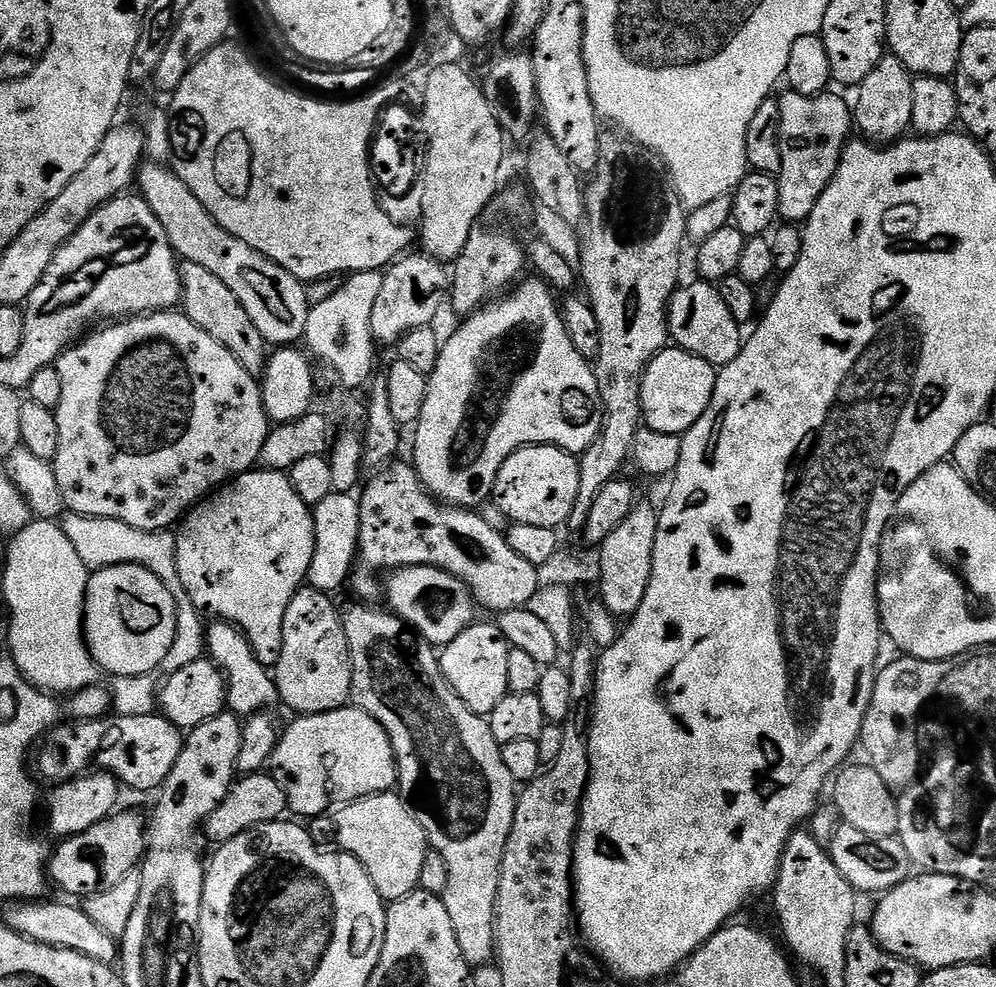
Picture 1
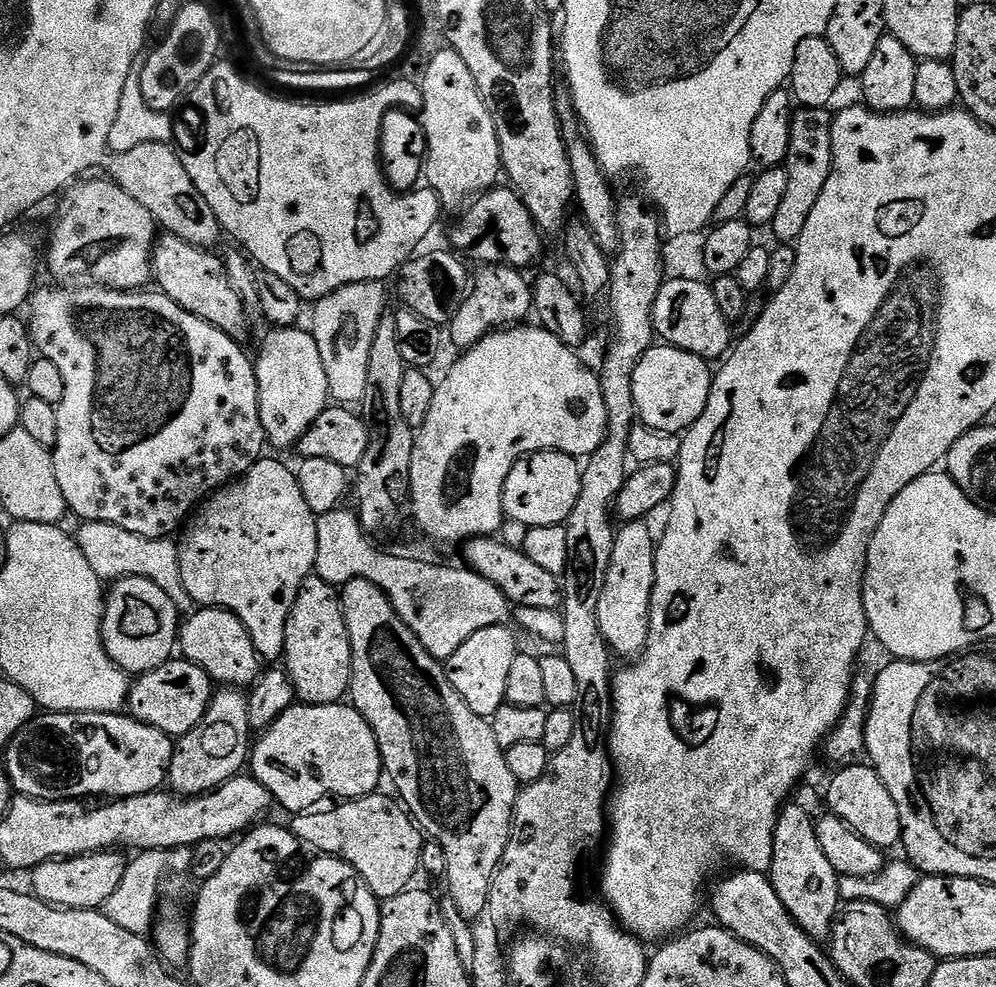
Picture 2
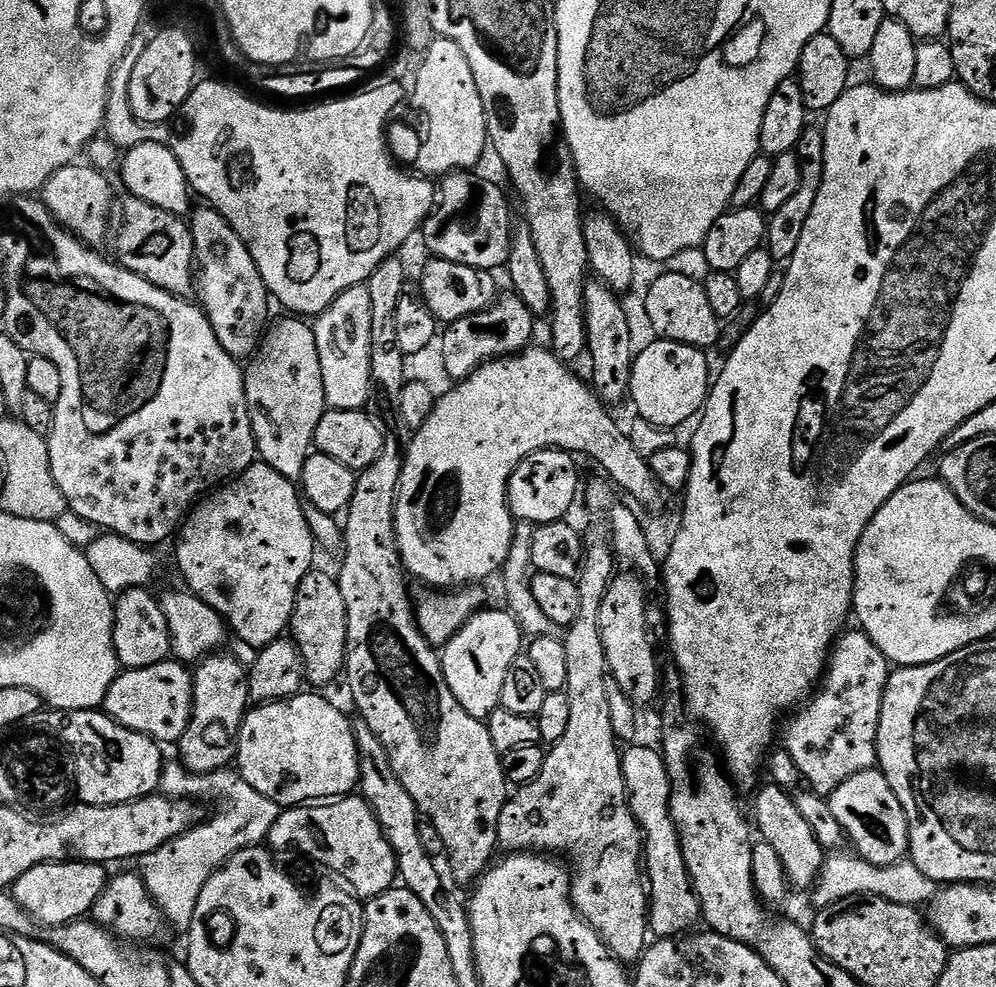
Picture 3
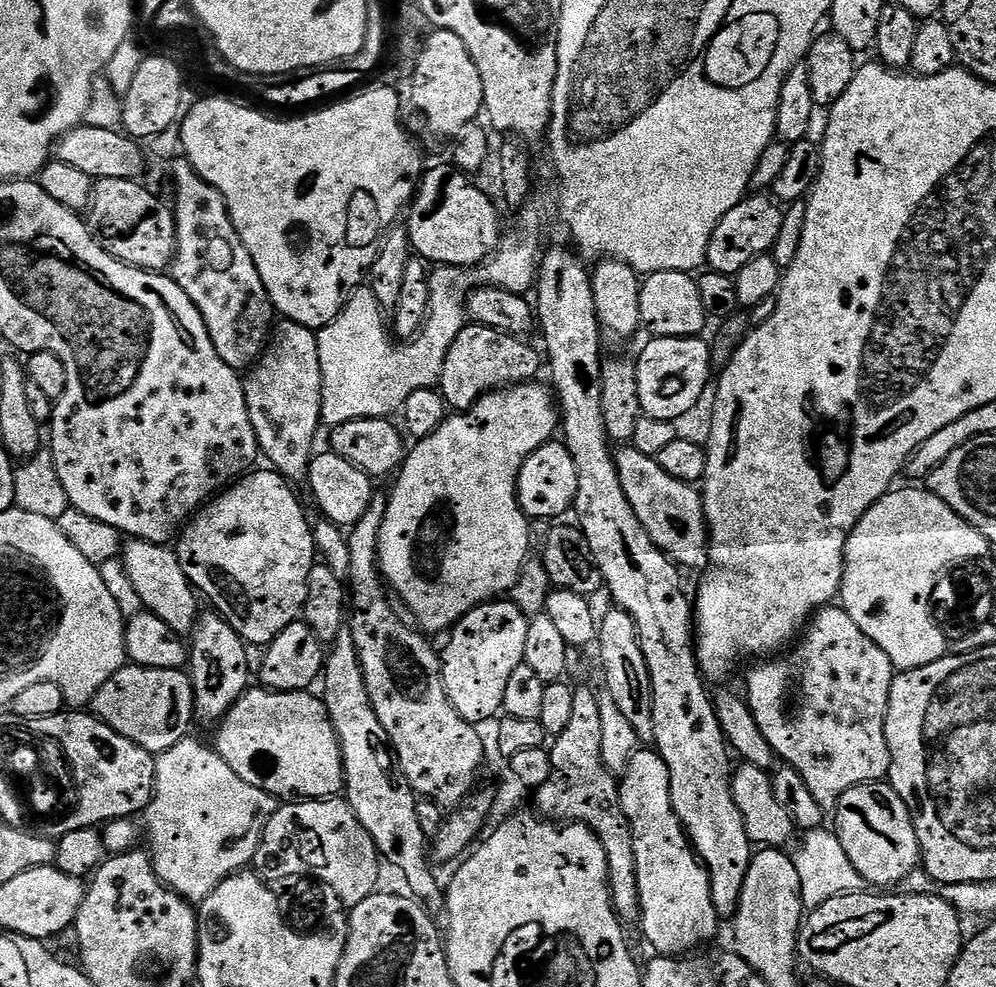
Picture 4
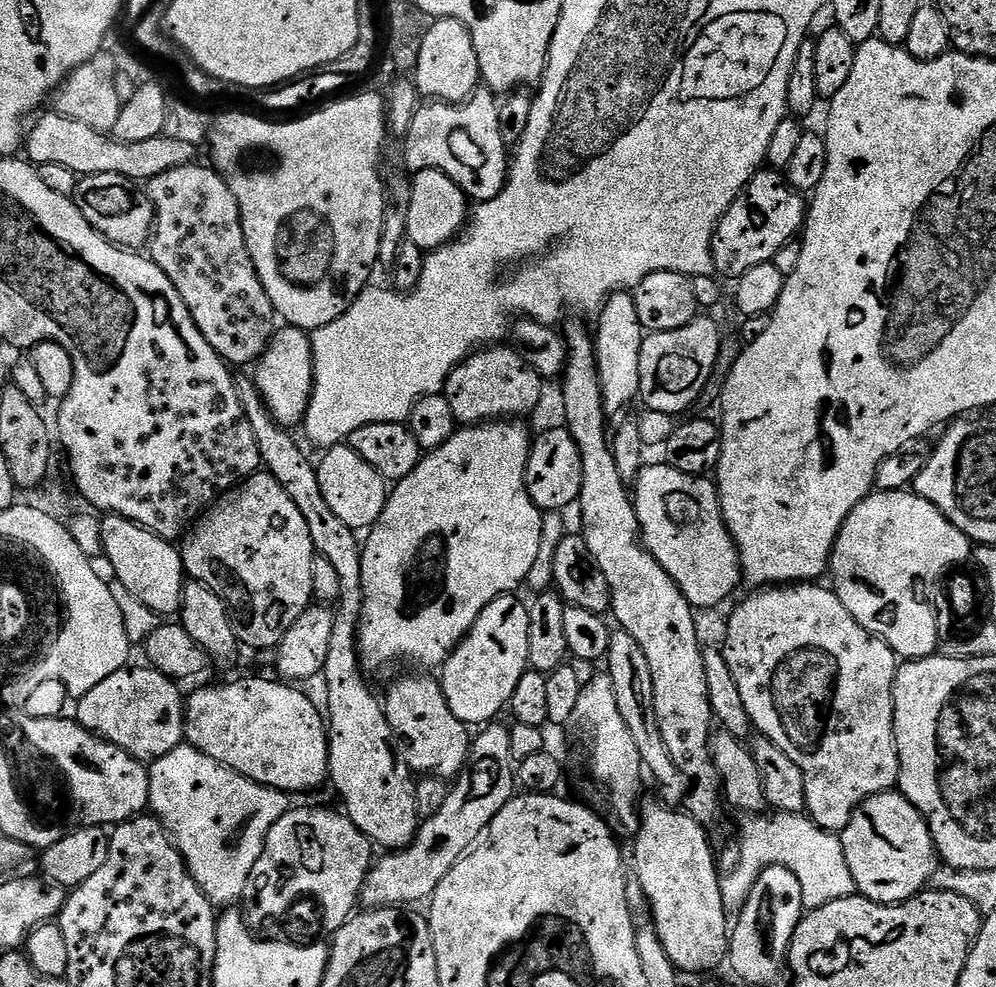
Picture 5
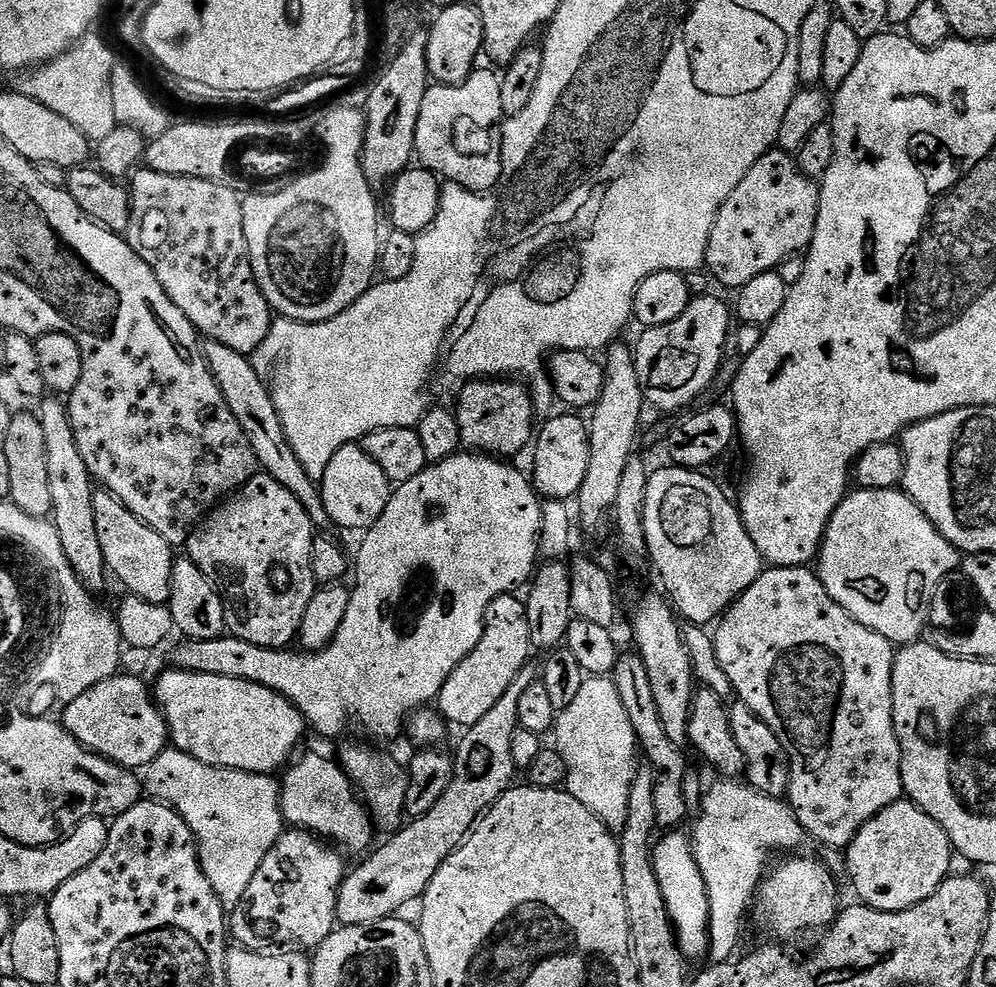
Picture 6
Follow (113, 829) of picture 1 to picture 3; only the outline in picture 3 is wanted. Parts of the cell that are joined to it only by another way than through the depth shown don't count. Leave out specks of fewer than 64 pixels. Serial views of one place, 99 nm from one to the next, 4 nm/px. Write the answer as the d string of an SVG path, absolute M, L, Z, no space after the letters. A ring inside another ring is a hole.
M57 862L34 866L18 878L10 891L16 901L25 908L41 926L70 924L73 920L87 917L95 909L98 898L110 879L105 865L87 862Z

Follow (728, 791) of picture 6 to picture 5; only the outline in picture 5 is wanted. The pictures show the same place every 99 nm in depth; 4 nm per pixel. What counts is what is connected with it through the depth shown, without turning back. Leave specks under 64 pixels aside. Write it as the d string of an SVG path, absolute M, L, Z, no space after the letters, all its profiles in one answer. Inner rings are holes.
M773 811L771 814L748 814L743 818L745 820L740 824L740 833L736 836L736 857L733 858L732 865L726 870L724 868L719 877L724 907L729 913L736 914L743 909L758 874L762 874L764 868L775 864L790 869L798 878L805 909L821 908L835 900L857 895L856 883L850 874L850 866L846 866L846 854L837 833L827 832L825 828L819 828L814 821L808 819L807 815L794 812Z

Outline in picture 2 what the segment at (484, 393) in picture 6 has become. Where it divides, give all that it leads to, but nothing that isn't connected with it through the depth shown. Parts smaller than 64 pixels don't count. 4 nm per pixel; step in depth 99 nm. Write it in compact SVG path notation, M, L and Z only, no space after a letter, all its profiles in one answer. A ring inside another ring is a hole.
M485 264L477 267L470 280L468 296L462 302L458 314L454 314L452 323L447 325L446 336L459 350L473 348L482 338L501 328L510 328L525 323L533 315L532 285L525 273L508 264Z

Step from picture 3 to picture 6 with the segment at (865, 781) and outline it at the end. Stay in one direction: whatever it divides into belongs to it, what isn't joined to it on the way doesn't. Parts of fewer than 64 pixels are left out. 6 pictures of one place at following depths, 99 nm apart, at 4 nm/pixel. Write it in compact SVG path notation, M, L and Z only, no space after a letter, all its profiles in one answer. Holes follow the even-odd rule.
M904 798L886 806L886 810L870 818L870 822L866 822L862 830L858 830L858 834L848 845L846 855L848 855L848 872L852 875L852 884L860 895L857 897L868 907L883 912L901 912L918 906L918 902L930 898L930 894L934 894L934 890L938 890L940 883L947 880L953 871L954 849L946 830L942 830L942 826L934 822L934 818L930 818L930 814L926 814L923 808Z

